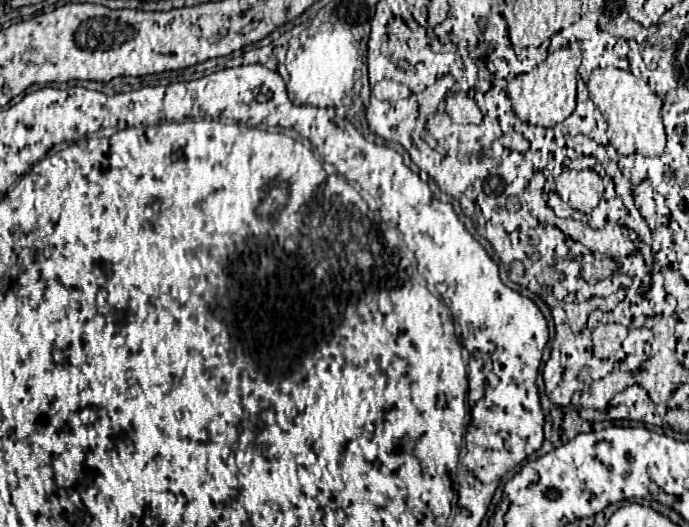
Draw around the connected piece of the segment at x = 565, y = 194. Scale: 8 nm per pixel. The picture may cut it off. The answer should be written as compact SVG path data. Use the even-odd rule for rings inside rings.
M593 170L562 172L555 183L560 198L583 214L592 212L604 194L602 180Z

